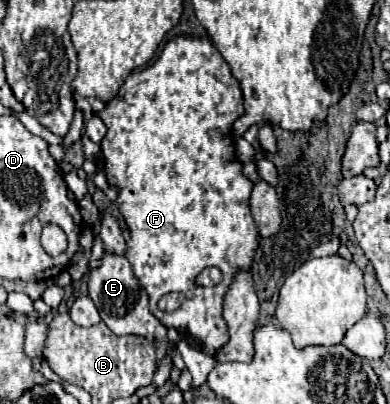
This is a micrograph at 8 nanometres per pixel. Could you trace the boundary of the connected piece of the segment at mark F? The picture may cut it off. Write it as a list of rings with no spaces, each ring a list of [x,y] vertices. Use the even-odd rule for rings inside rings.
[[[177,36],[171,42],[167,42],[167,46],[163,48],[159,60],[153,62],[149,68],[129,74],[129,78],[125,80],[125,84],[119,90],[119,96],[113,98],[111,102],[107,102],[107,108],[97,114],[105,122],[105,126],[107,126],[107,134],[101,140],[101,152],[103,152],[103,158],[105,158],[107,180],[109,180],[109,184],[119,186],[119,196],[117,196],[115,204],[117,204],[117,208],[119,208],[121,216],[125,218],[125,222],[129,226],[129,232],[131,232],[131,240],[127,242],[125,256],[131,262],[133,272],[139,278],[141,286],[147,290],[149,302],[151,302],[151,312],[159,318],[159,322],[163,326],[167,326],[167,328],[177,328],[179,332],[187,334],[193,340],[199,340],[201,350],[207,352],[207,354],[215,354],[215,350],[221,348],[227,342],[227,326],[225,326],[225,320],[221,316],[221,312],[223,312],[223,294],[227,292],[227,288],[229,288],[237,268],[245,268],[245,270],[251,268],[251,262],[253,262],[253,256],[255,256],[255,250],[257,250],[259,230],[257,230],[257,226],[253,222],[253,216],[249,212],[249,196],[251,196],[253,182],[249,182],[241,174],[241,162],[235,158],[233,138],[231,138],[231,126],[243,114],[245,114],[245,110],[243,110],[243,96],[241,96],[239,82],[231,76],[231,70],[229,70],[227,62],[223,60],[223,56],[219,54],[219,50],[207,38],[183,38],[183,36]],[[209,266],[219,268],[223,272],[223,280],[217,286],[213,286],[213,288],[199,288],[199,286],[195,286],[195,276],[201,270],[209,268]],[[169,292],[183,292],[185,294],[185,302],[175,312],[163,312],[157,306],[157,300],[161,296],[169,294]]]

